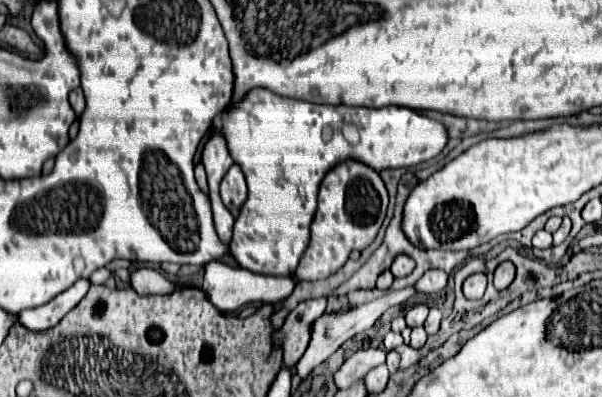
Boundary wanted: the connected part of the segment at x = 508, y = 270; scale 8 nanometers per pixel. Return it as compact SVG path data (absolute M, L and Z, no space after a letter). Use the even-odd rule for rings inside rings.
M505 261L505 263L501 263L495 269L495 273L493 273L493 285L499 291L503 291L503 289L507 289L513 283L513 277L515 277L515 265L509 263L509 261Z

